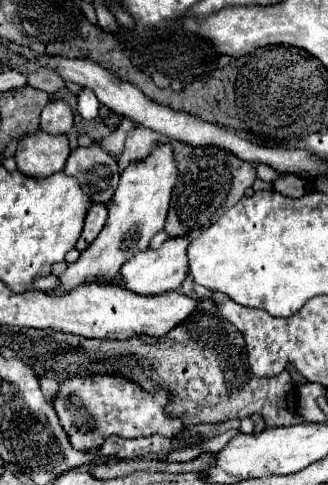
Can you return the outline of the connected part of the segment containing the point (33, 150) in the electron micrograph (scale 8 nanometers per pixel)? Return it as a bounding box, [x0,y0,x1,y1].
[16,130,70,178]

